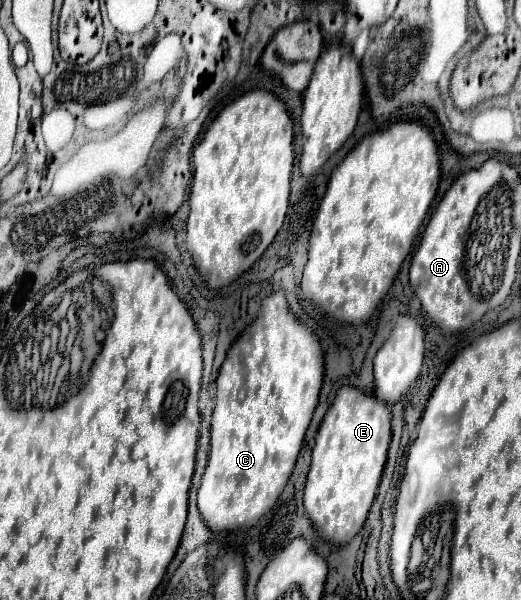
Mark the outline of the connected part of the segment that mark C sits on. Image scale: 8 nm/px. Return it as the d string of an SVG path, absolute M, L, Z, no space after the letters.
M272 292L262 300L256 320L228 350L216 380L216 408L210 428L212 442L208 466L198 490L198 510L210 530L222 532L254 526L274 506L294 470L304 434L318 404L322 378L324 354L318 338L290 312L284 292Z

